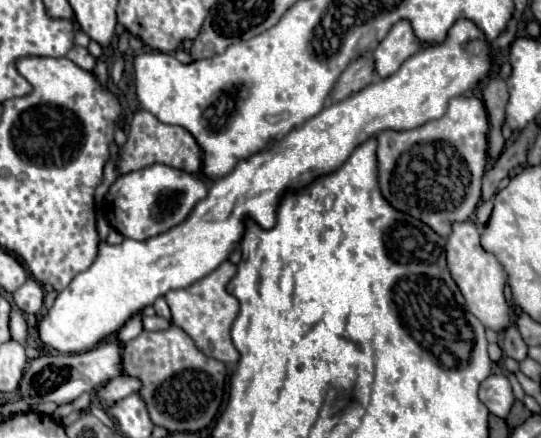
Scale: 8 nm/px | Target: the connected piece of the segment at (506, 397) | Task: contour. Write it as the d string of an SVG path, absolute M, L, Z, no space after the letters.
M492 374L480 384L480 400L484 406L498 418L506 418L512 404L514 404L514 392L506 376L502 374Z

